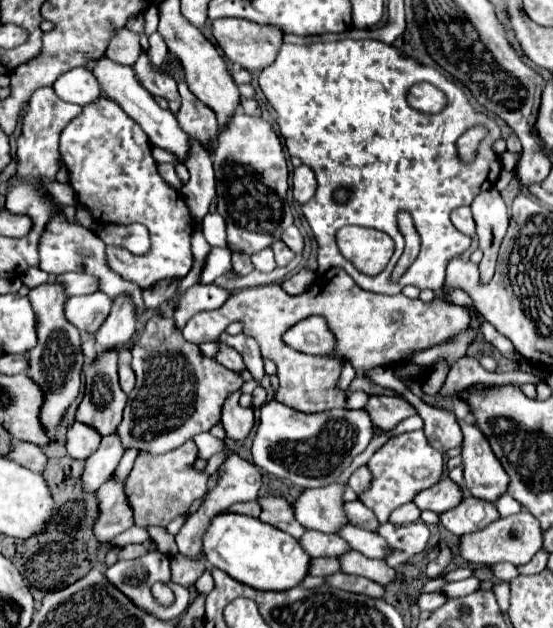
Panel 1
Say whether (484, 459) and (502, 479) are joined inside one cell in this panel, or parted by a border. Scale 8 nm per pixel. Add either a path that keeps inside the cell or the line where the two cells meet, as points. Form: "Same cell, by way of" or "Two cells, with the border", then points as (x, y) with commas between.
Same cell, by way of (490, 471)

